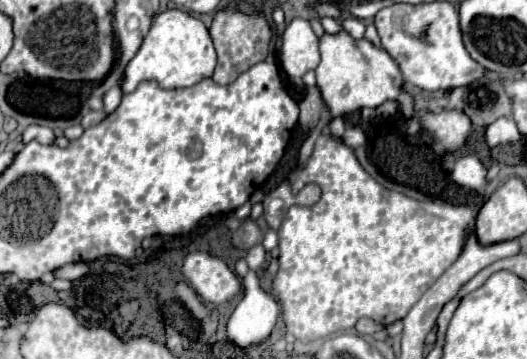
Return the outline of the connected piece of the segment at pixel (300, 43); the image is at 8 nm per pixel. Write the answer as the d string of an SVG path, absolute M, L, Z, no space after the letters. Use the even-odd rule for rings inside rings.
M295 18L287 24L283 42L281 42L279 60L289 80L295 84L301 84L301 78L305 72L317 68L319 64L317 36L311 30L307 20Z

